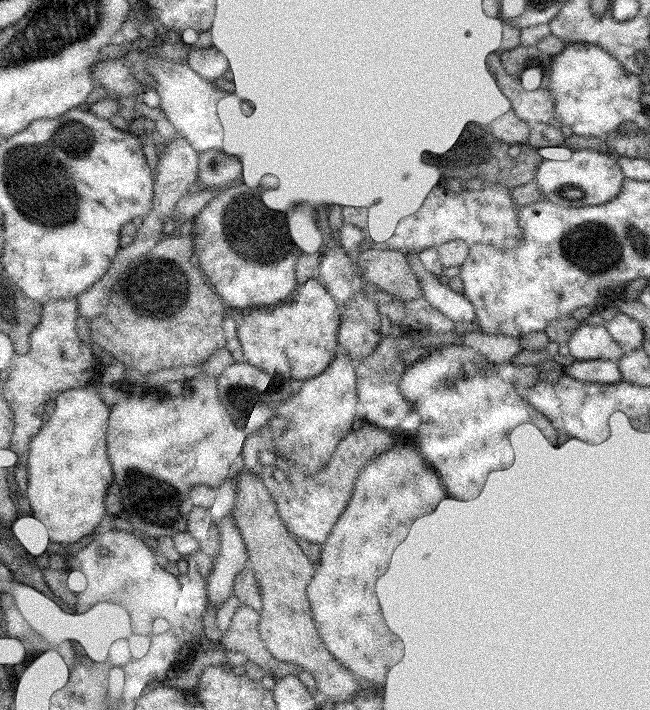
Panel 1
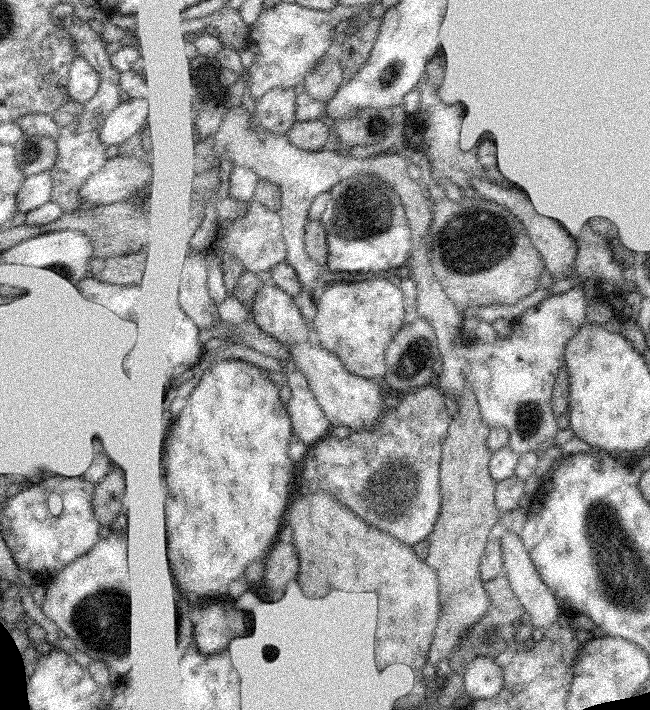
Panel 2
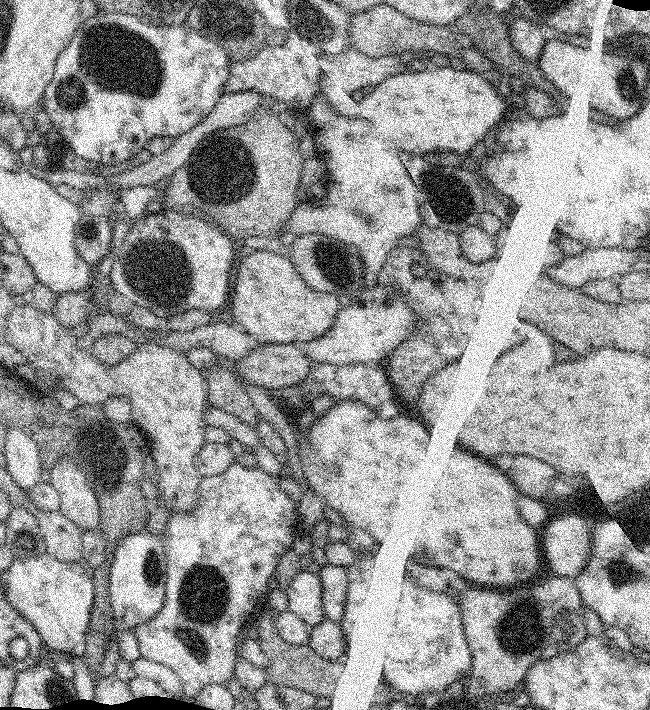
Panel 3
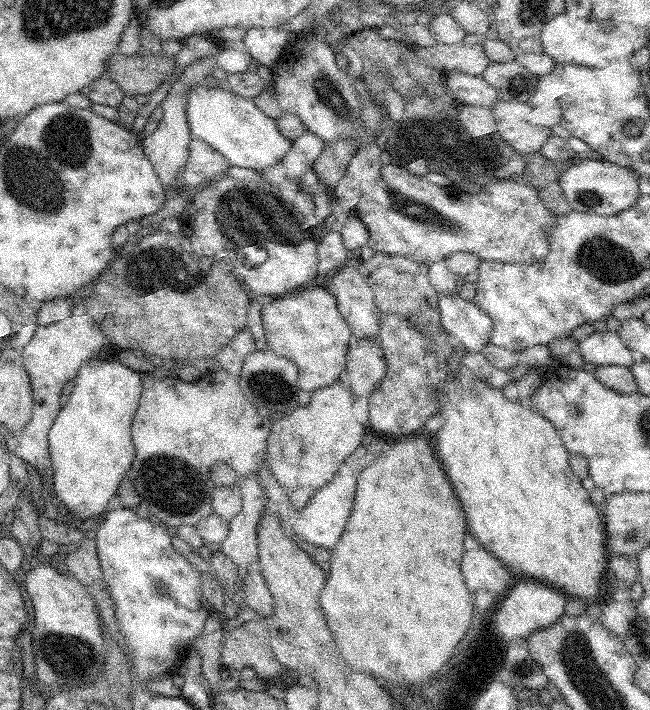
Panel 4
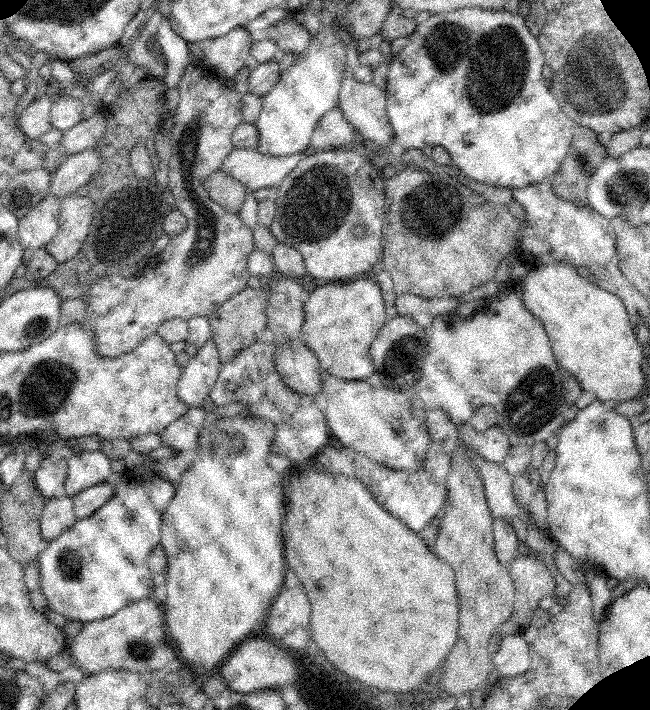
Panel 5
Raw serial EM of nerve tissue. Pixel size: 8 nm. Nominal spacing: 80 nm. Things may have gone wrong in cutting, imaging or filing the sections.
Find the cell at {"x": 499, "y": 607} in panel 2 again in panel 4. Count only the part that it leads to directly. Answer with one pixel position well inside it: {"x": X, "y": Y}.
{"x": 248, "y": 646}

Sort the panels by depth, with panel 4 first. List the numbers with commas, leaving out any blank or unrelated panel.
4, 5, 1, 3, 2

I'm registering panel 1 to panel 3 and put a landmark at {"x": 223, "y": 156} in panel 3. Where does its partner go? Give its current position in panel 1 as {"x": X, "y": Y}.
{"x": 139, "y": 294}

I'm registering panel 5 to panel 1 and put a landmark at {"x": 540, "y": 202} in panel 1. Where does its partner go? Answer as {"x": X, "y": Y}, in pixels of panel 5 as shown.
{"x": 74, "y": 321}

